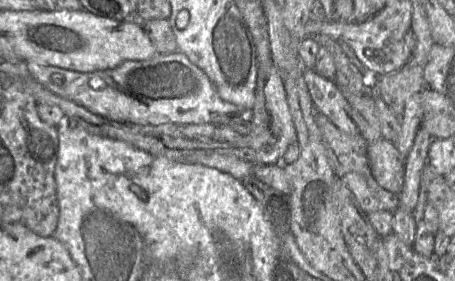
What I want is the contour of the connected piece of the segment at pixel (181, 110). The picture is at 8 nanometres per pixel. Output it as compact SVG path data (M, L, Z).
M179 51L170 54L157 53L147 60L127 60L111 69L86 73L42 65L33 60L25 63L32 78L52 93L76 102L94 114L119 122L141 125L209 123L220 126L227 122L231 114L243 112L236 105L223 100L208 76Z

